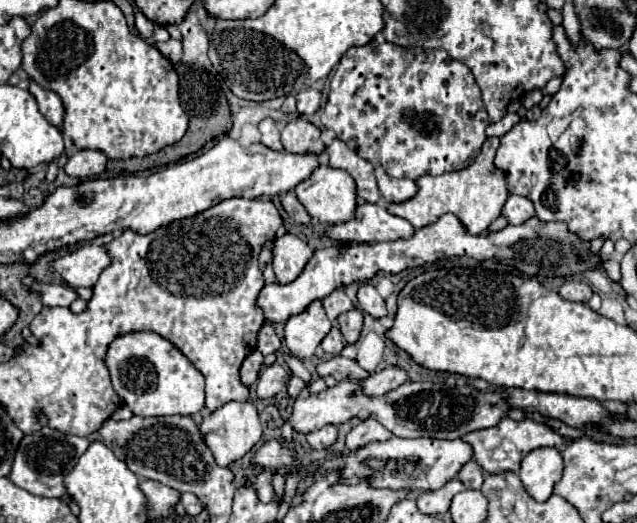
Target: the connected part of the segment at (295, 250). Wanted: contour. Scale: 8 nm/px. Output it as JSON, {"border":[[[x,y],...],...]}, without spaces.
{"border":[[[291,233],[277,237],[275,249],[273,249],[273,269],[275,269],[277,281],[281,285],[295,281],[301,275],[307,261],[311,259],[311,255],[313,255],[313,249],[299,237]]]}

